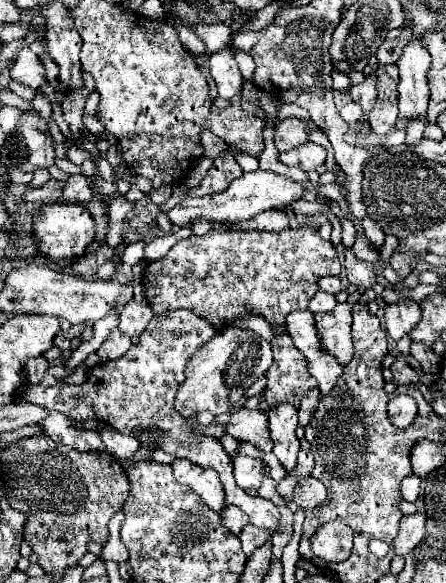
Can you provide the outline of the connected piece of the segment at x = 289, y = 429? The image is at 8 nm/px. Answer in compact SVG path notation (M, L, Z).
M281 403L279 407L275 407L275 411L267 411L267 417L269 417L271 439L275 443L273 455L287 471L293 471L299 453L299 439L295 435L297 409L287 403Z

